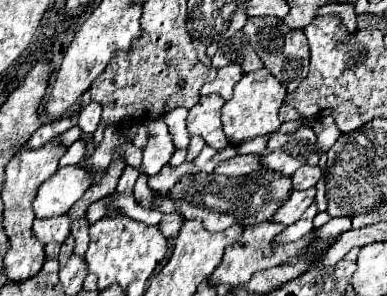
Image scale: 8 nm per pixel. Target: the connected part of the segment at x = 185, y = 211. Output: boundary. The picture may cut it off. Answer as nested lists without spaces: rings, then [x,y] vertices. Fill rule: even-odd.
[[[196,174],[180,178],[170,190],[170,198],[176,202],[178,214],[184,220],[202,220],[202,224],[212,230],[224,230],[230,224],[244,224],[254,226],[264,220],[270,220],[280,202],[288,198],[292,192],[292,182],[284,174],[248,174],[240,178],[230,176],[216,176],[216,174]]]

